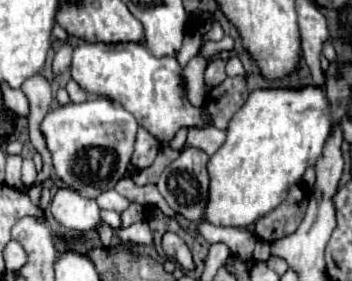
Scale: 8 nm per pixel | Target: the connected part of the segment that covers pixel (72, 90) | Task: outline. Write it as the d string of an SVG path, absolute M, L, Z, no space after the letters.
M70 79L70 81L68 81L66 91L68 91L68 95L70 95L70 99L72 99L74 103L82 103L82 101L86 101L86 99L90 97L88 93L84 93L84 91L78 87L78 83L76 83L74 79Z

